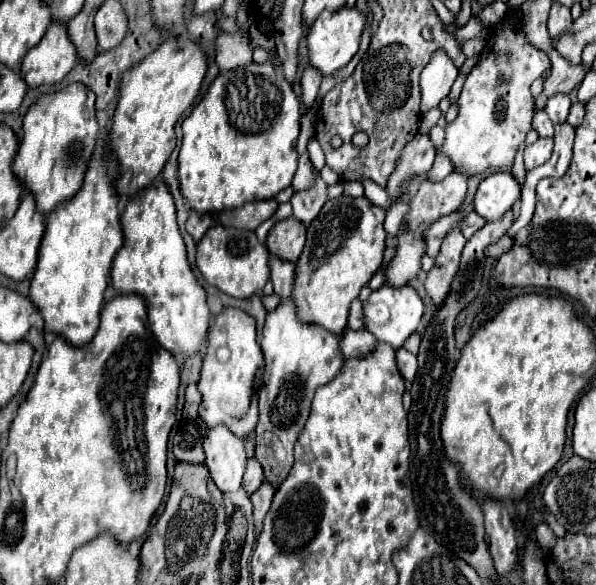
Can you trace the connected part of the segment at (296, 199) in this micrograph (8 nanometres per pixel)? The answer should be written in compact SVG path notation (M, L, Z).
M321 177L315 179L315 183L309 189L297 191L291 197L291 205L293 205L293 217L303 221L305 225L309 225L317 213L321 211L321 207L327 201L327 185Z

